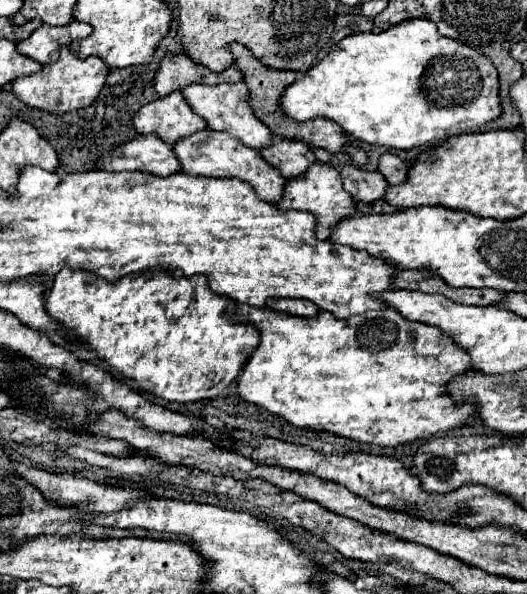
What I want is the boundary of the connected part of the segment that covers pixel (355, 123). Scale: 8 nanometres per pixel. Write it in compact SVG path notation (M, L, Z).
M426 19L402 21L382 33L344 37L318 65L284 91L280 107L296 121L326 117L336 121L352 139L390 149L414 149L452 135L478 131L502 115L498 71L492 61L472 47L440 35L436 25Z

